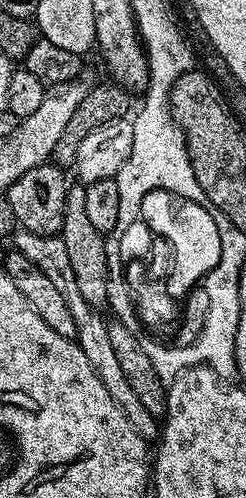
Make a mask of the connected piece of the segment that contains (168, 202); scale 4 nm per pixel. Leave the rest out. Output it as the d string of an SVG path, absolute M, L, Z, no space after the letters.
M153 193L151 199L159 205L159 207L148 206L145 211L145 219L151 223L159 223L159 231L163 234L163 239L167 242L167 247L163 245L153 245L153 257L141 257L145 269L157 269L165 275L175 275L175 277L189 275L189 279L195 279L197 263L215 263L217 255L219 255L219 237L217 237L217 221L215 227L213 225L213 217L209 217L212 208L205 205L203 199L197 201L189 201L185 195L175 195L169 197L165 193Z

